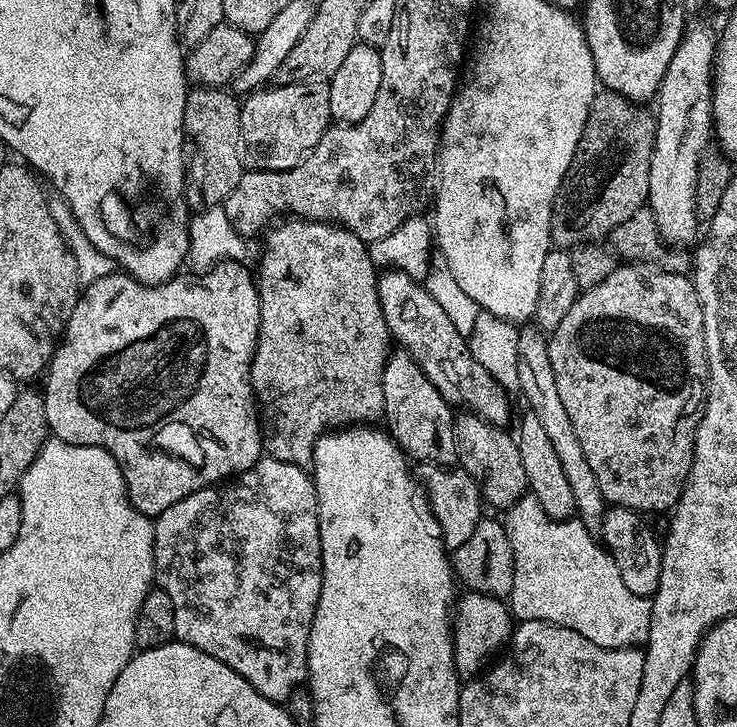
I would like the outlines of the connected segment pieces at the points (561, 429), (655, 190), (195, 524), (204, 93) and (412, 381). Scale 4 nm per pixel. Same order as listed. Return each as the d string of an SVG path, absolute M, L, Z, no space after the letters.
M526 324L519 329L518 354L519 391L522 390L527 402L531 406L529 409L533 412L533 415L540 418L542 426L545 427L546 432L550 437L550 442L554 445L554 450L557 451L558 460L562 464L566 478L569 479L570 490L573 491L575 496L578 519L587 526L589 531L601 531L603 529L604 513L607 512L608 504L604 499L604 495L601 493L601 488L598 486L597 478L594 477L594 472L590 468L589 462L586 460L581 443L578 442L578 436L574 433L574 426L571 425L570 416L566 410L566 406L563 405L562 398L559 397L557 382L554 377L554 370L550 363L547 337L537 325Z
M708 24L687 25L678 50L674 50L674 58L670 58L670 66L660 83L660 109L654 112L656 141L650 162L647 207L656 215L658 230L664 241L677 248L695 245L696 231L702 228L702 221L696 214L696 183L700 173L700 157L709 151L708 139L711 141L714 136L712 85L717 47L717 29L715 31Z
M265 455L234 482L198 490L154 520L154 580L174 602L175 639L226 662L258 694L277 702L289 700L308 678L310 626L324 569L319 505L313 477L305 469Z
M196 86L189 91L186 98L184 115L186 171L192 176L190 198L208 198L206 202L202 200L202 210L223 205L230 190L238 186L246 171L246 160L242 155L240 139L241 101L231 91L229 92L224 88Z
M396 350L388 357L384 371L384 416L392 416L390 435L413 461L445 466L457 463L453 405L442 398L409 352Z

